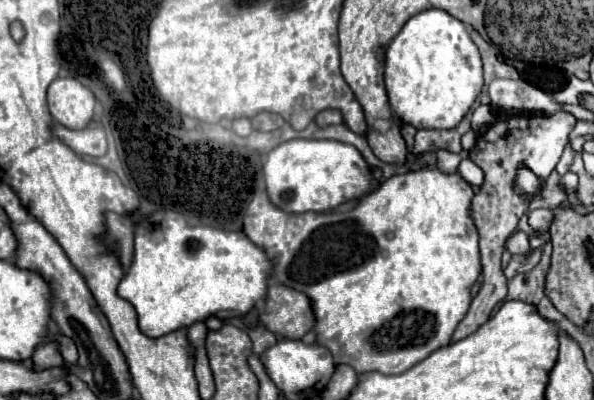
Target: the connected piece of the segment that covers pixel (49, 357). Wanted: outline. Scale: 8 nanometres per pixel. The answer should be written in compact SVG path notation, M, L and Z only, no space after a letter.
M49 344L49 352L41 352L39 348L35 348L31 360L33 360L33 370L35 370L35 372L43 372L43 370L51 370L51 368L59 368L59 366L65 364L55 344Z

